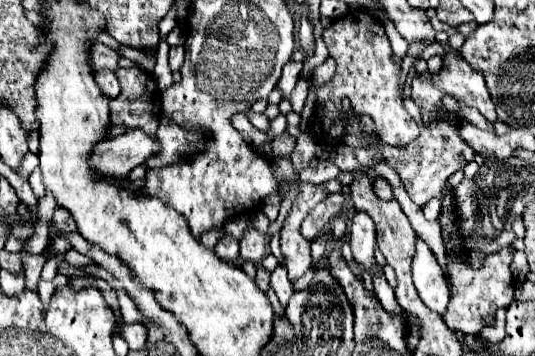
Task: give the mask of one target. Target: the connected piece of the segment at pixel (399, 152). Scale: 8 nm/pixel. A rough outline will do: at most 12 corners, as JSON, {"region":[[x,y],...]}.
{"region":[[447,113],[381,155],[419,207],[475,157]]}

